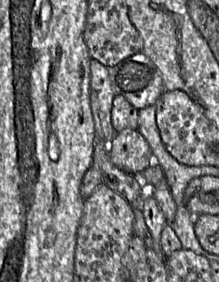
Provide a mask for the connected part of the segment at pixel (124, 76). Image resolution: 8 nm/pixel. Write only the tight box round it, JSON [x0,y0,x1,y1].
[107,52,165,110]

